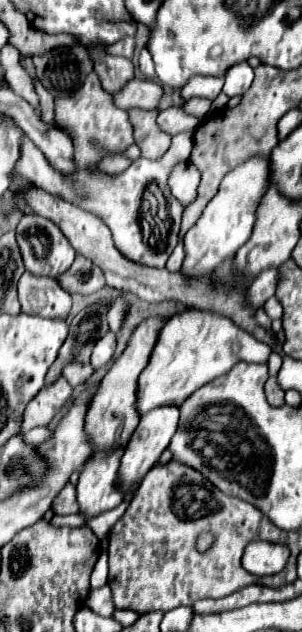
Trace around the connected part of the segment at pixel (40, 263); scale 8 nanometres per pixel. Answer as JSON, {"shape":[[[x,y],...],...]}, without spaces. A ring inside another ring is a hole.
{"shape":[[[25,215],[17,225],[17,241],[21,247],[23,261],[25,261],[25,271],[29,271],[33,275],[57,279],[75,261],[75,249],[71,247],[71,243],[67,243],[67,239],[63,239],[63,233],[59,231],[59,227],[55,227],[55,223],[51,223],[45,217]]]}

